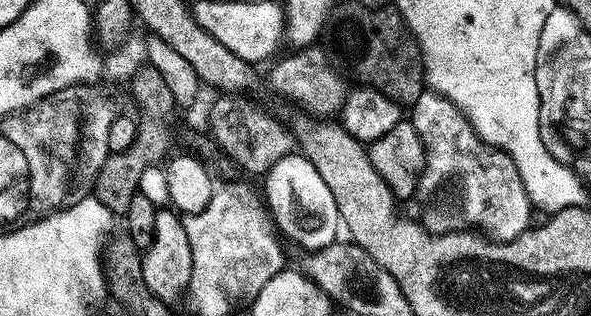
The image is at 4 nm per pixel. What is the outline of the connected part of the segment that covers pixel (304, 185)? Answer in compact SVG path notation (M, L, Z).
M289 153L263 175L263 181L264 205L282 239L290 238L295 245L302 246L301 250L305 252L321 250L338 241L337 229L340 231L343 223L335 204L335 196L331 196L331 188L327 188L323 176L315 172L315 164L311 164L311 160L307 160L304 154Z

